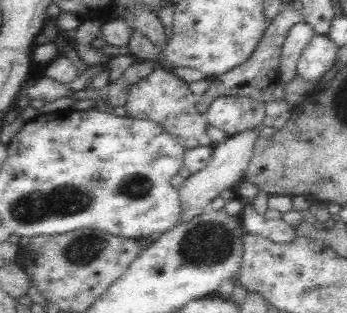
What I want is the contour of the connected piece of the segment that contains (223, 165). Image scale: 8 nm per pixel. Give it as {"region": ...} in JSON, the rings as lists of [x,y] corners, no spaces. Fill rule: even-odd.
{"region":[[[247,128],[241,133],[230,135],[221,143],[213,144],[213,155],[211,155],[207,166],[191,174],[178,189],[184,210],[179,222],[205,211],[209,208],[211,199],[218,197],[224,190],[233,190],[237,182],[245,179],[257,141],[260,139],[258,134],[259,128]]]}

